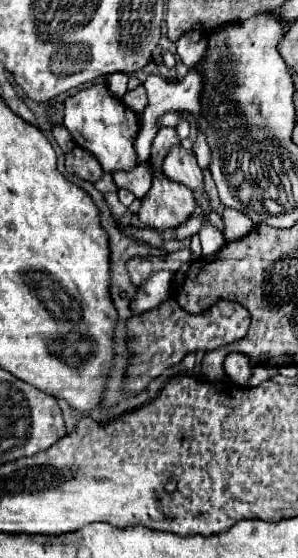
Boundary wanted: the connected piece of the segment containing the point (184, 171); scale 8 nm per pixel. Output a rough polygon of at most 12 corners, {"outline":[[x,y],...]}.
{"outline":[[181,145],[163,159],[163,175],[203,191],[197,159]]}

